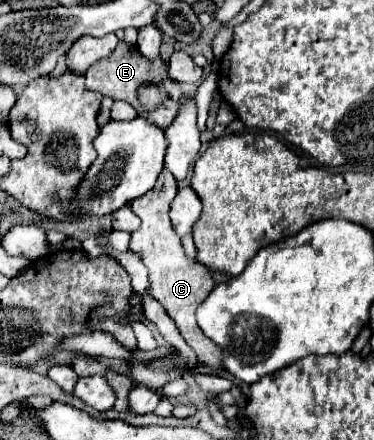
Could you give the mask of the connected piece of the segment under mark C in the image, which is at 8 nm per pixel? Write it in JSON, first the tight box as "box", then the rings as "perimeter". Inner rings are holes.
{"box":[129,171,223,371],"perimeter":[[[163,171],[157,179],[155,187],[149,193],[129,201],[129,207],[133,209],[133,213],[141,219],[141,227],[131,235],[131,249],[141,253],[141,259],[143,259],[145,267],[149,269],[151,295],[163,305],[167,315],[175,321],[175,325],[181,331],[187,345],[195,351],[197,361],[219,371],[219,369],[223,369],[221,367],[223,351],[221,351],[221,347],[217,347],[217,343],[213,343],[201,331],[201,327],[197,325],[197,319],[195,319],[197,307],[207,299],[209,291],[213,291],[215,281],[213,281],[213,273],[205,265],[201,265],[195,259],[189,259],[185,255],[185,251],[181,247],[181,239],[171,227],[169,205],[175,195],[177,195],[177,181],[169,171]]]}

